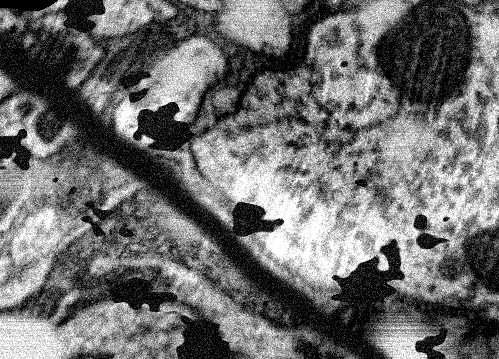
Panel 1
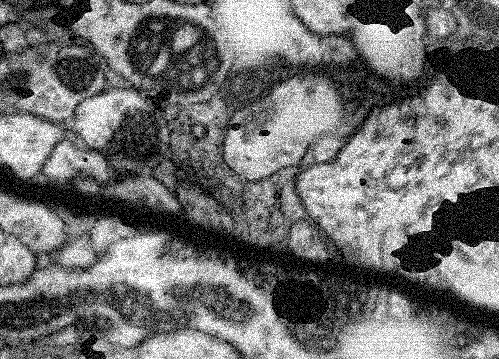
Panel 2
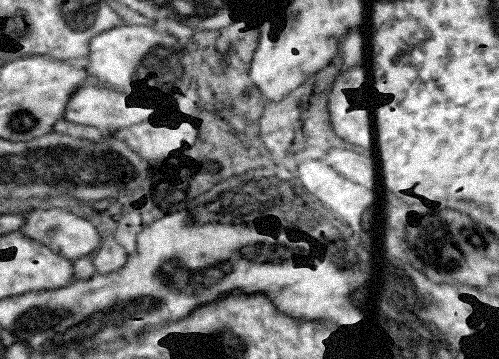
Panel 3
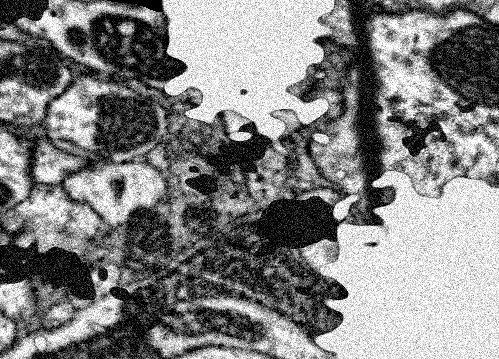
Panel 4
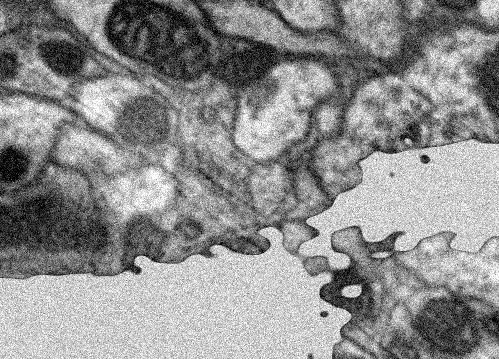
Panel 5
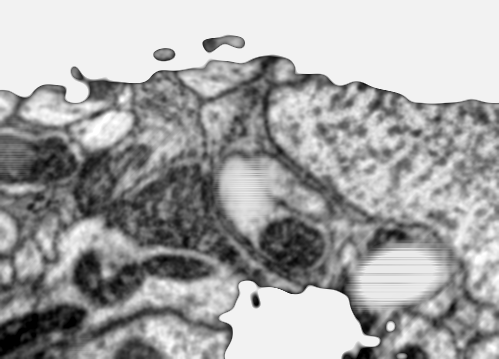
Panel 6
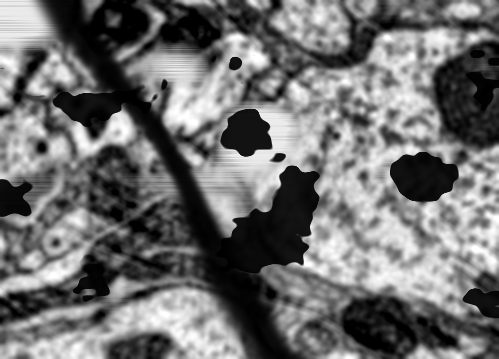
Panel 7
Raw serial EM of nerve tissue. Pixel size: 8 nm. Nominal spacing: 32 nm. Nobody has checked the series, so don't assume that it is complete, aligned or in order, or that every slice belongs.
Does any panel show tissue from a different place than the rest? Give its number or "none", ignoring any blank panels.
none

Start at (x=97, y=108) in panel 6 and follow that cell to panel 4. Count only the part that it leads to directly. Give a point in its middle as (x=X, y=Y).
(x=51, y=165)

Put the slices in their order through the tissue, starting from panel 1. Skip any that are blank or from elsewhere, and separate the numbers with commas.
1, 7, 4, 2, 5, 3, 6

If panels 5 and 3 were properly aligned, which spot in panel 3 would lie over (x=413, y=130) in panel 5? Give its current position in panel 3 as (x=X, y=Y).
(x=406, y=57)

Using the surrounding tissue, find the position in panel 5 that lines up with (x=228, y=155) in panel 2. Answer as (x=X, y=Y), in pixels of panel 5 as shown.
(x=235, y=134)

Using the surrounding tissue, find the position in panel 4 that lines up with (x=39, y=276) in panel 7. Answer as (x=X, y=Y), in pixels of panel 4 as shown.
(x=64, y=330)

